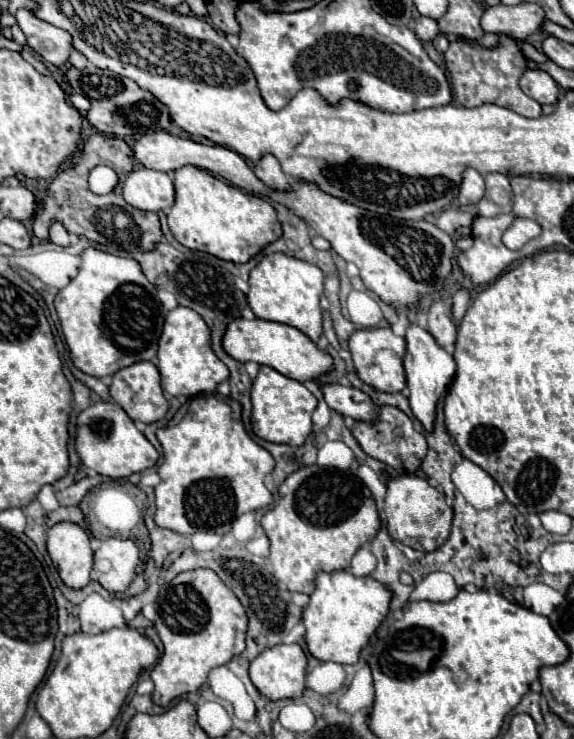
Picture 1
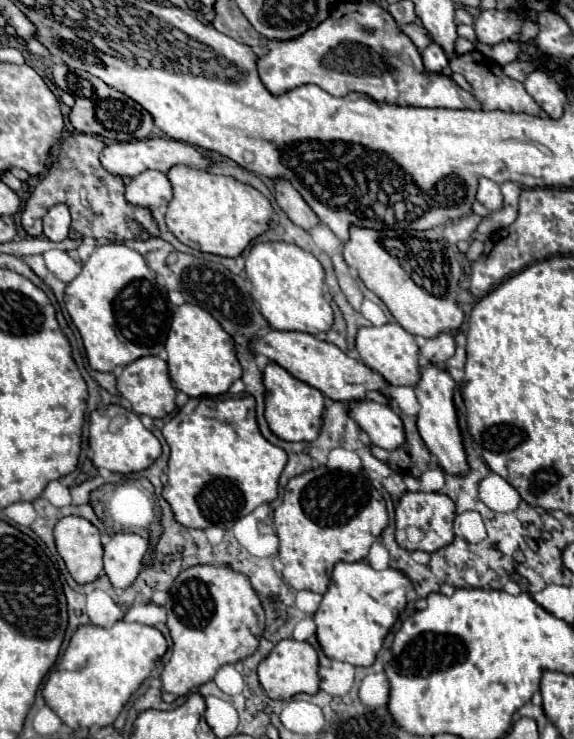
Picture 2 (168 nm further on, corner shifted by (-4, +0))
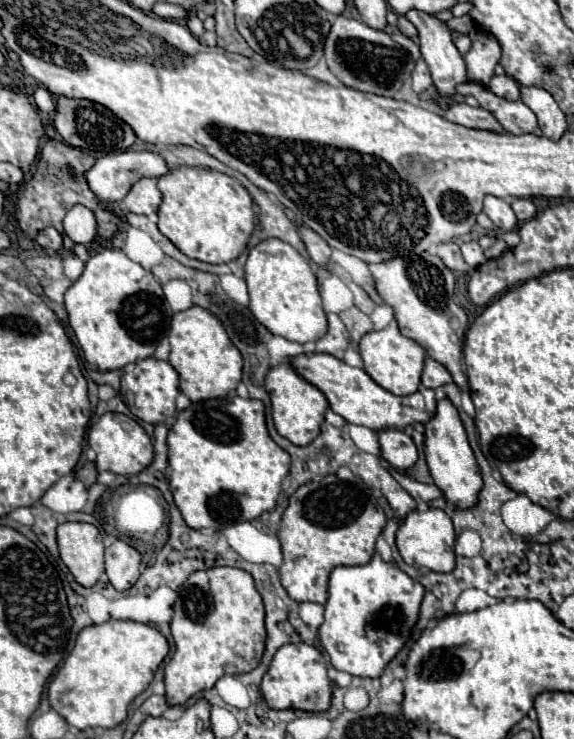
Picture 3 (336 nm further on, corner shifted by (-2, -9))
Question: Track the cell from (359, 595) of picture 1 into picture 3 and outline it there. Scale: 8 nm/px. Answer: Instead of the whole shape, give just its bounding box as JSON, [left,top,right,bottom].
[318,555,424,677]

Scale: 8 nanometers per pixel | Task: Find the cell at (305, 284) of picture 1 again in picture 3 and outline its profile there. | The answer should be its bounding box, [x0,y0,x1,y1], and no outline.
[244,239,328,343]

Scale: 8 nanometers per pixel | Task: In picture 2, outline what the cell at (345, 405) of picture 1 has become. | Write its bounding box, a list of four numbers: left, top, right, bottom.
[350,400,404,450]

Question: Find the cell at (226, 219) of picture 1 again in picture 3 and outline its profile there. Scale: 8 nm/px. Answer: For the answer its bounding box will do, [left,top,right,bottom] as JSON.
[158,167,256,263]

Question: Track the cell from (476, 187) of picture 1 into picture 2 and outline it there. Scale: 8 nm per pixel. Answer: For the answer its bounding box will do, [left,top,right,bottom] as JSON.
[476,178,502,212]

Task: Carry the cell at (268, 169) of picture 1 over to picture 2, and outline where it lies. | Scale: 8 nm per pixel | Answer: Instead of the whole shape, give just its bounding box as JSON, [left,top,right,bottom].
[276,180,320,230]

